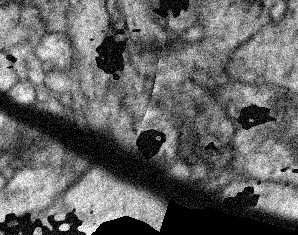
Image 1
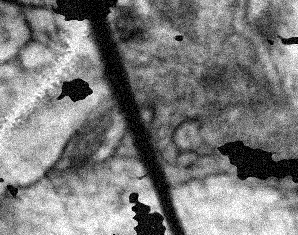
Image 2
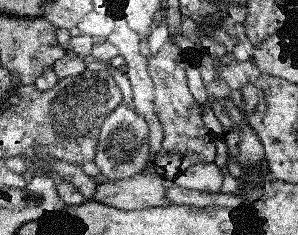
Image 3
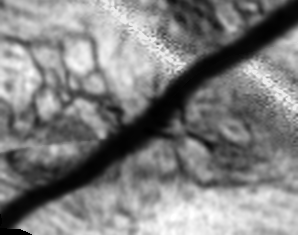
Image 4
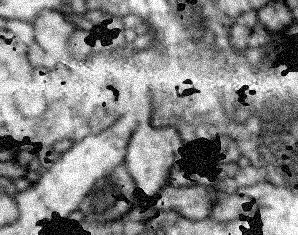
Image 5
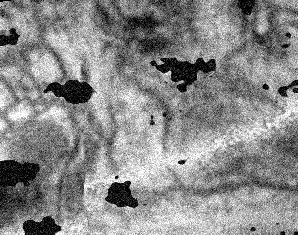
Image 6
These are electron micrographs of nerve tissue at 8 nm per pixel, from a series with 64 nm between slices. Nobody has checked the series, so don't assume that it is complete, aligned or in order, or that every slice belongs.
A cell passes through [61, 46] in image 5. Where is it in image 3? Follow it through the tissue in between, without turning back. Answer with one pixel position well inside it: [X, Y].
[96, 26]

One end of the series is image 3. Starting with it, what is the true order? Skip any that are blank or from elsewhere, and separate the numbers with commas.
3, 1, 6, 4, 2, 5

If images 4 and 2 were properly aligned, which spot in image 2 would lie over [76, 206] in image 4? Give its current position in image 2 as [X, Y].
[65, 186]

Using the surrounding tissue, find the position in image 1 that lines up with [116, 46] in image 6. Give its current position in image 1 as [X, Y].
[119, 91]

